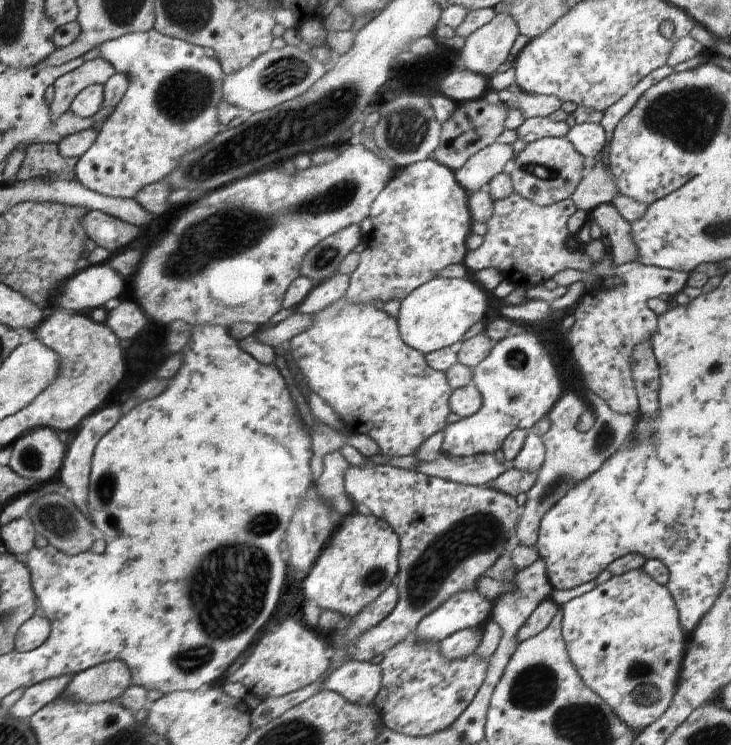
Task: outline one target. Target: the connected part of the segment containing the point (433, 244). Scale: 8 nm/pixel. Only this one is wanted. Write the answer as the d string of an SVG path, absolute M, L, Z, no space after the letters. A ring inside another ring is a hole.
M430 158L416 162L407 168L397 171L388 184L386 184L386 187L380 192L380 195L376 196L376 199L372 202L368 218L370 222L372 222L372 229L367 237L364 238L366 249L359 254L358 267L350 274L350 287L345 295L349 301L374 305L376 300L381 300L383 303L391 299L402 300L422 284L438 277L438 272L440 272L440 270L452 264L461 264L468 251L466 249L466 242L468 234L471 232L471 224L473 222L468 209L467 196L468 194L456 183L454 174L448 168L437 164Z

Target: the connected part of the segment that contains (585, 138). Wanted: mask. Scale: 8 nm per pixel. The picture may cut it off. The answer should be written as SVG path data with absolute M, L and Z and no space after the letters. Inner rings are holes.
M581 123L569 128L565 137L583 158L597 158L607 143L607 137L600 123Z

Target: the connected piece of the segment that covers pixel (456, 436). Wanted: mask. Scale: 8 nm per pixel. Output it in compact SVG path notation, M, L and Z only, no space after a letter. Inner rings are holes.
M529 332L526 334L518 334L518 336L508 336L508 338L505 337L503 340L500 340L498 343L494 344L490 354L488 354L488 356L486 356L486 358L484 358L484 360L482 360L482 362L474 368L472 383L476 386L476 388L478 388L478 390L480 390L480 393L482 394L483 406L480 408L479 412L476 412L476 415L465 417L460 420L460 422L456 422L454 424L448 424L447 428L444 430L444 442L442 442L442 448L440 450L440 453L442 454L448 454L456 457L470 457L484 452L494 453L503 446L504 440L513 429L525 429L526 431L529 431L537 421L540 421L542 418L546 418L546 416L552 411L552 408L556 405L556 402L563 395L563 384L559 380L558 370L556 370L556 366L554 366L548 350L543 346L540 340L534 336L534 334Z

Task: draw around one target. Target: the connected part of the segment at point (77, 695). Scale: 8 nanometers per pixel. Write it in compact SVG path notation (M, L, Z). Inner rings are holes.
M110 659L74 675L62 695L85 703L118 701L131 684L126 664L119 659Z

